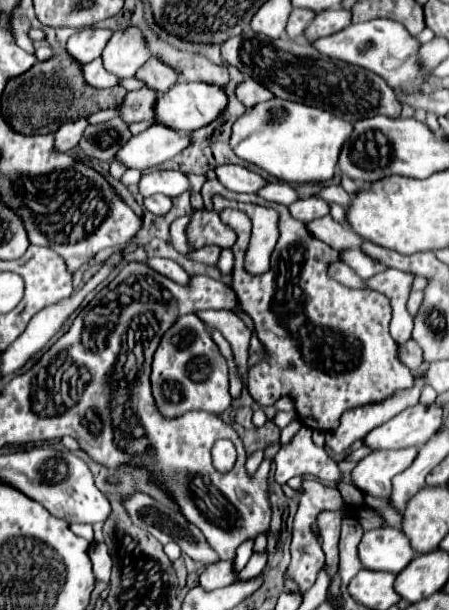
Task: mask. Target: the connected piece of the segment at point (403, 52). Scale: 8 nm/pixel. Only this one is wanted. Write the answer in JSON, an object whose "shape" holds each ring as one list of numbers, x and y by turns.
{"shape":[[372,19,364,23,352,23,340,33,318,39,314,47,332,59,348,61,352,65,360,65,368,71,378,73,380,77,386,79,386,83,392,89,402,89,410,93,420,89,422,83,426,81,426,73,420,71,418,67,418,55,416,55,420,47,418,41,398,21,392,19]]}

